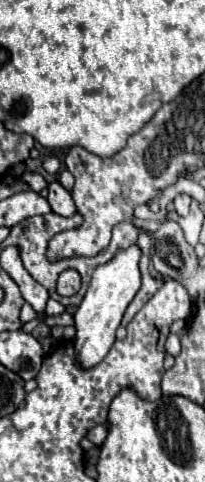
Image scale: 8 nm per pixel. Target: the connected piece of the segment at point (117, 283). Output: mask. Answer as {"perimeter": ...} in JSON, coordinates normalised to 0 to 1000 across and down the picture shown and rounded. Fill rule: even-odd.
{"perimeter":[[[639,508],[620,517],[571,521],[541,541],[483,550],[454,562],[434,600],[366,649],[366,683],[376,683],[366,732],[405,761],[473,757],[551,720],[561,687],[590,670],[590,658],[688,595],[688,562],[678,562],[688,529],[698,525],[688,525],[678,508]]]}

